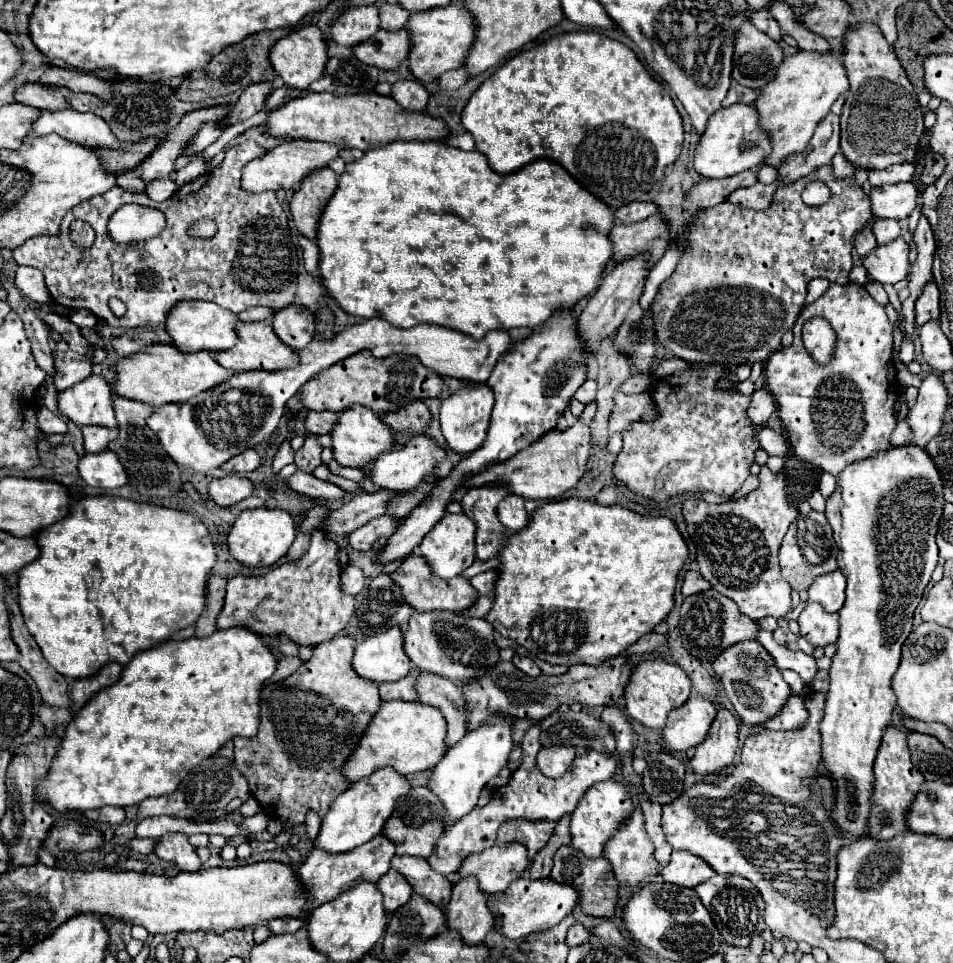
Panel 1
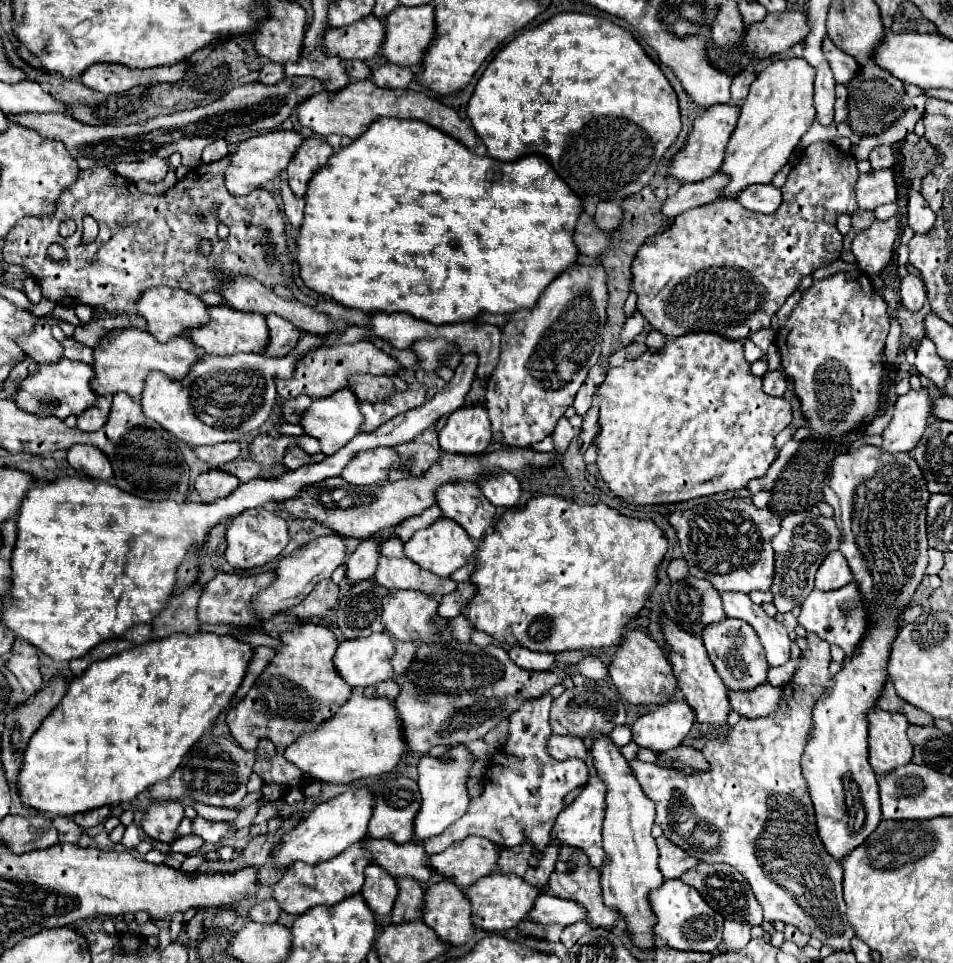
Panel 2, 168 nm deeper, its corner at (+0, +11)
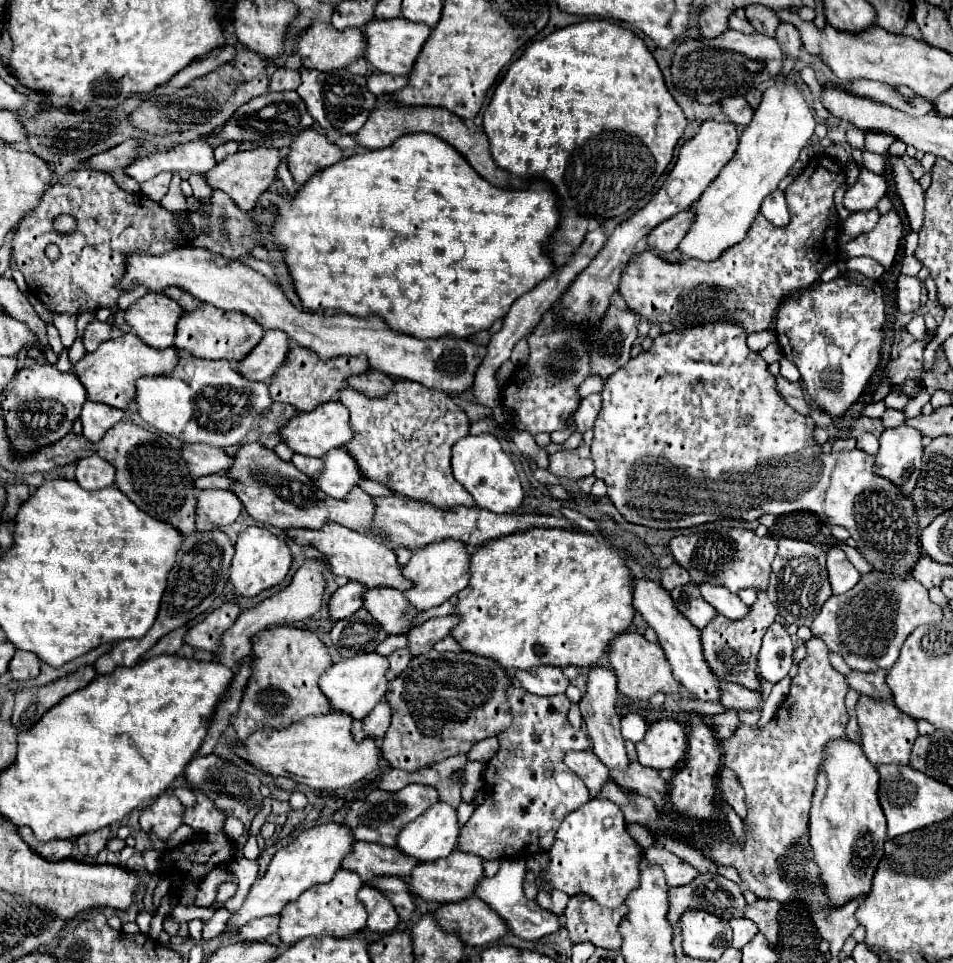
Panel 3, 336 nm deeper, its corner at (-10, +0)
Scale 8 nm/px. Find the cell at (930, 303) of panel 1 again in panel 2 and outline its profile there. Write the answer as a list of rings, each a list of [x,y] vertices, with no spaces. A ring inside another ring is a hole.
[[[908,274],[906,278],[900,280],[900,300],[902,300],[902,306],[908,308],[908,310],[920,310],[922,304],[926,302],[926,288],[924,288],[924,282],[914,276],[914,274]]]

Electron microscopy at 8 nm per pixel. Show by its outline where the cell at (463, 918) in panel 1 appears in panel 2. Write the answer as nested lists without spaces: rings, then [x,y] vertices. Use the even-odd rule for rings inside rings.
[[[442,880],[424,892],[422,922],[450,946],[462,946],[474,934],[468,898],[452,880]]]

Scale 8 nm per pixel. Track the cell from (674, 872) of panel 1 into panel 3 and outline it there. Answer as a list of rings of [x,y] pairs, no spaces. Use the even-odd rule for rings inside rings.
[[[662,845],[646,849],[646,859],[650,863],[662,865],[662,869],[666,873],[666,883],[670,887],[682,887],[684,883],[690,883],[694,877],[698,877],[698,871],[690,863],[678,859],[676,855],[666,851]]]

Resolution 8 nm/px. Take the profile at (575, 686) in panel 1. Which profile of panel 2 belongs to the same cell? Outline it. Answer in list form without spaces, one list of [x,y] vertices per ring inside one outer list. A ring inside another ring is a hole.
[[[444,642],[444,644],[418,644],[418,650],[416,650],[416,654],[414,654],[414,660],[412,660],[412,664],[410,664],[410,668],[404,672],[404,674],[394,674],[392,676],[392,680],[400,686],[400,694],[396,696],[396,712],[398,712],[398,716],[400,716],[400,724],[402,724],[402,736],[404,736],[404,742],[406,742],[406,746],[408,746],[408,750],[410,752],[416,752],[416,754],[428,754],[428,750],[432,748],[432,746],[438,746],[438,744],[462,744],[462,742],[472,742],[472,740],[478,740],[478,738],[484,738],[484,734],[488,732],[488,730],[492,730],[500,720],[504,720],[504,718],[508,718],[524,700],[532,700],[532,698],[536,698],[536,696],[542,696],[544,692],[548,692],[552,686],[556,686],[556,684],[560,684],[562,682],[562,676],[564,674],[568,674],[570,676],[570,672],[566,670],[566,668],[554,668],[552,672],[524,672],[522,668],[516,668],[516,664],[512,664],[510,660],[508,660],[508,652],[502,648],[502,646],[496,646],[496,644],[490,644],[490,646],[476,646],[476,644],[472,644],[472,642],[466,642],[466,644],[462,644],[462,642]]]

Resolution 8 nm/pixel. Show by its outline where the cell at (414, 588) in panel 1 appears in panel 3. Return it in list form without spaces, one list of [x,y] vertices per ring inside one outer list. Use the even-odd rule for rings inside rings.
[[[326,523],[322,529],[290,529],[288,535],[294,537],[300,545],[314,545],[320,549],[334,575],[344,575],[348,579],[364,583],[366,587],[394,587],[398,591],[408,591],[414,587],[414,583],[402,575],[402,567],[398,565],[394,551],[382,541],[376,541],[372,535],[356,533],[336,523]]]

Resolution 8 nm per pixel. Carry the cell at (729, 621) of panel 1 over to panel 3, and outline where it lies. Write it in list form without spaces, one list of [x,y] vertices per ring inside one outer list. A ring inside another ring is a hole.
[[[694,583],[682,585],[678,589],[674,589],[672,599],[676,603],[676,609],[696,627],[696,629],[704,629],[712,619],[718,617],[718,613],[714,611],[714,607],[710,607],[710,603],[706,603],[706,599],[700,597],[700,591]]]

